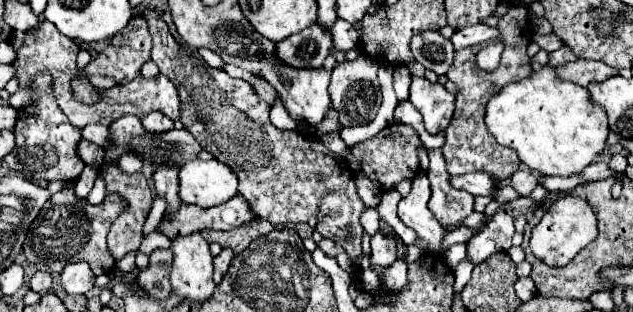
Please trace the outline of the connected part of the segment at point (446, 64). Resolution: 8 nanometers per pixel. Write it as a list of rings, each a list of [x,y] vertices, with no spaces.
[[[425,31],[413,37],[411,51],[415,61],[425,65],[427,69],[435,71],[437,75],[445,75],[453,63],[453,43],[441,37],[437,31]]]

